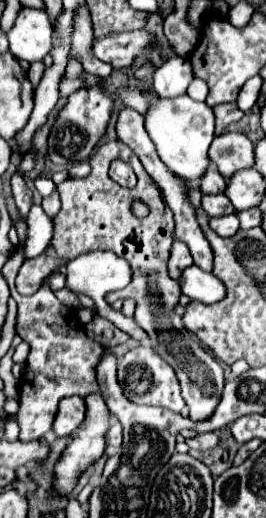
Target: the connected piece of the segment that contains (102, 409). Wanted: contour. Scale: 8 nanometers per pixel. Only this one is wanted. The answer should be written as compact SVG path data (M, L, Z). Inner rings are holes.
M100 392L90 394L90 396L86 398L84 428L72 438L72 442L68 444L68 448L64 450L62 458L60 458L58 464L56 464L56 470L54 470L54 474L56 474L56 478L54 478L54 492L56 492L56 494L70 494L72 488L76 486L80 474L82 474L94 460L98 460L98 458L102 456L104 446L106 446L106 442L104 442L104 432L106 432L106 430L108 430L108 408L106 408L106 404L104 404Z

